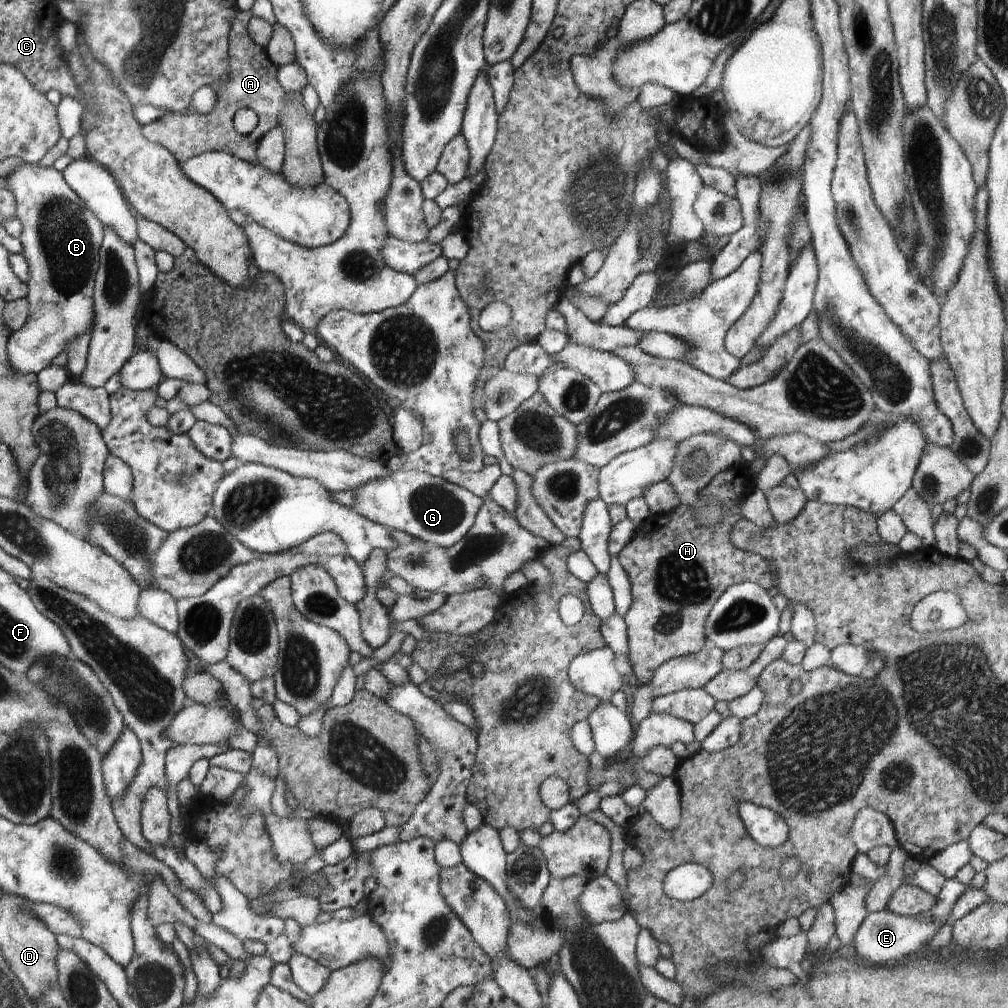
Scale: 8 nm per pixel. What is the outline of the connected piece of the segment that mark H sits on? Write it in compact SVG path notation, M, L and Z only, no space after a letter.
M738 465L727 468L716 474L703 489L706 497L720 500L727 513L718 526L700 526L698 518L680 505L668 514L657 514L643 520L618 554L631 584L632 604L624 622L628 658L636 683L648 684L656 669L667 660L693 655L708 645L706 618L729 586L750 581L770 590L777 584L766 559L757 553L736 549L730 542L734 524L743 520L740 500L753 490L750 471L750 468Z

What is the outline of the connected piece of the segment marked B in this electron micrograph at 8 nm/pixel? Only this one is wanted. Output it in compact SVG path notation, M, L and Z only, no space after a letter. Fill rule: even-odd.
M22 162L6 178L8 190L16 200L16 214L22 223L20 242L22 256L28 262L30 280L27 282L28 318L22 328L10 335L6 343L8 364L14 372L38 374L52 365L52 361L66 350L66 344L76 336L82 336L94 322L93 288L95 274L99 266L99 248L104 238L104 226L98 216L82 202L82 198L66 184L59 170L53 166L42 168L38 163Z

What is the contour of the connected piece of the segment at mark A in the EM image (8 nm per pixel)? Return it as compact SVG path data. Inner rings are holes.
M250 11L236 12L229 32L228 64L230 76L217 89L217 103L211 113L168 113L162 118L142 126L142 136L146 140L160 144L169 150L177 161L198 156L205 152L229 152L232 156L248 162L259 164L256 148L260 139L269 130L280 126L282 106L286 104L286 91L280 86L277 74L278 67L268 58L264 47L256 44L248 34L248 23L252 18ZM240 108L250 108L258 116L256 128L247 135L239 134L233 125L233 116Z

